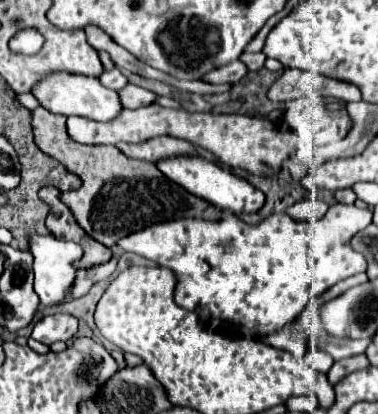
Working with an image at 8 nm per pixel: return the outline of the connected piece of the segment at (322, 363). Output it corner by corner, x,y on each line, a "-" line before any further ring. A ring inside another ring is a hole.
309,350
309,354
315,354
315,364
317,364
317,370
319,372
329,372
329,368
333,366
333,360
331,356
327,356
325,352
319,352
319,350

